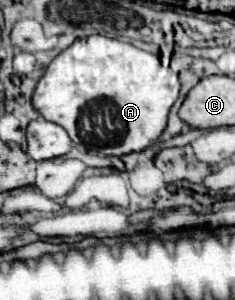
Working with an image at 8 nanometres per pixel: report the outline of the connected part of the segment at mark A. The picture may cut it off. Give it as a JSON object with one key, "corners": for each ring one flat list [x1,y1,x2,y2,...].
{"corners":[[97,34,85,40,75,40,67,50,53,58,33,92,33,106,45,120,65,128,73,144,85,146,87,152,97,156,125,156,145,150,161,136,167,126,167,114,177,96,179,78,161,64,159,56]]}

